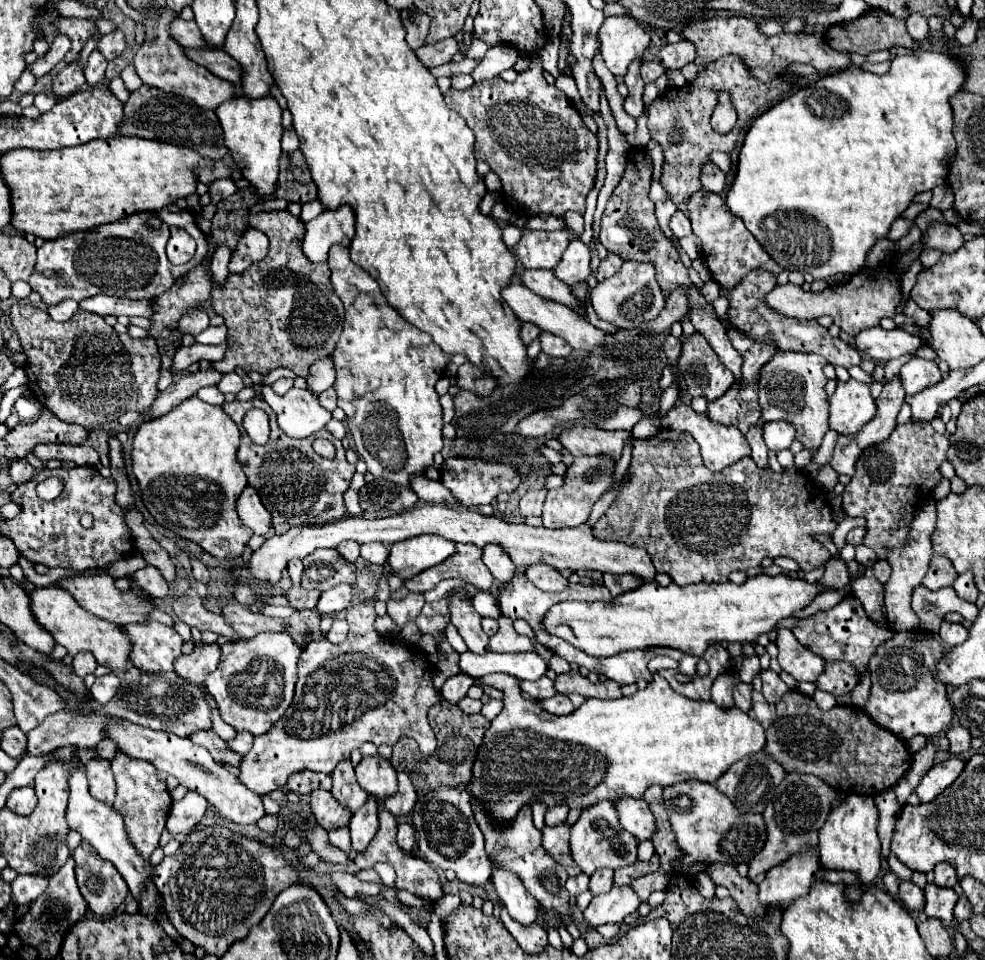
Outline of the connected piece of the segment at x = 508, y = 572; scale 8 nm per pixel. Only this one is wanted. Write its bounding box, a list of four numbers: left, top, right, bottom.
[482,543,514,585]

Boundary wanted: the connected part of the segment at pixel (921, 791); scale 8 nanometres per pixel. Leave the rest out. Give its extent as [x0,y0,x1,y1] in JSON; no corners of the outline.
[916,757,966,803]

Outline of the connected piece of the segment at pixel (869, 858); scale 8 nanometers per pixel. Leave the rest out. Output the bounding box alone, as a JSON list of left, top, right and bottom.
[818,795,880,885]

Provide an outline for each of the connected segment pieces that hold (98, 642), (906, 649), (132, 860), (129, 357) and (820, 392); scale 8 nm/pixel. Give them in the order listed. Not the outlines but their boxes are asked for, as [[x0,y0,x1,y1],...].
[[26,585,130,671],[864,633,952,743],[66,767,154,901],[10,301,160,429],[760,351,828,449]]

